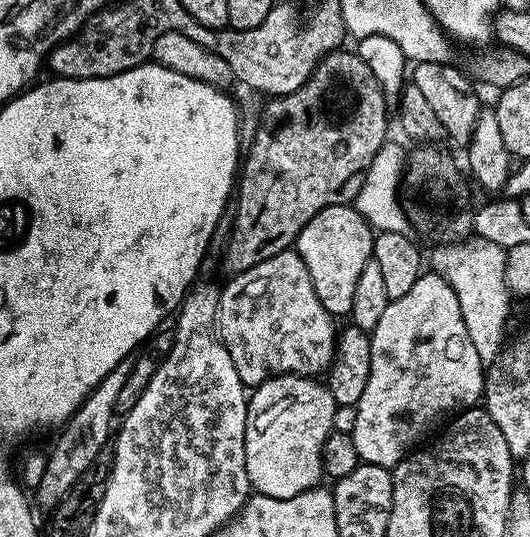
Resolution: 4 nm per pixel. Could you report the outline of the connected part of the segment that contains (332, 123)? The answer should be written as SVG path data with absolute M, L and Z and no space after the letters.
M339 48L326 58L322 58L318 67L312 72L310 79L300 88L296 88L296 92L271 97L267 102L270 103L263 108L262 115L258 118L258 127L254 130L254 140L250 144L250 152L247 156L245 153L244 161L240 166L240 177L236 182L236 194L237 198L239 197L238 207L234 210L234 218L232 217L230 222L230 233L225 239L225 242L227 241L226 251L222 254L222 266L227 270L227 275L230 276L242 274L248 268L252 268L280 252L291 249L297 243L304 224L308 224L308 220L312 220L312 216L316 216L316 212L320 212L329 206L353 203L358 197L359 188L362 187L362 175L372 164L372 156L376 156L376 152L380 152L380 148L388 140L388 134L386 134L387 98L382 93L381 85L377 82L376 76L368 68L368 64L356 52L350 51L349 54L346 48Z

